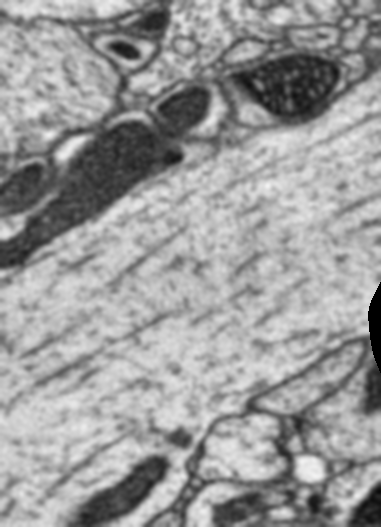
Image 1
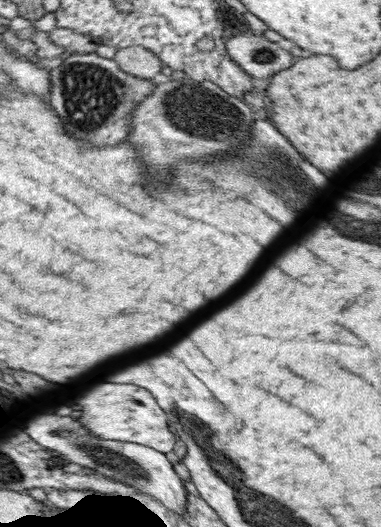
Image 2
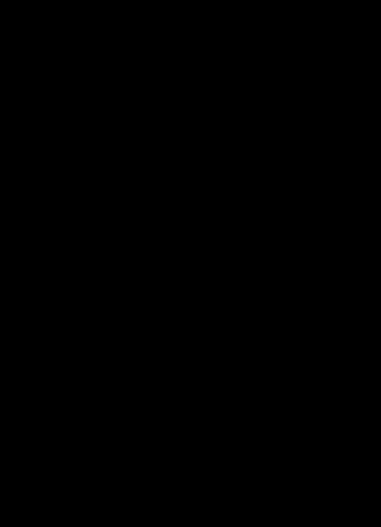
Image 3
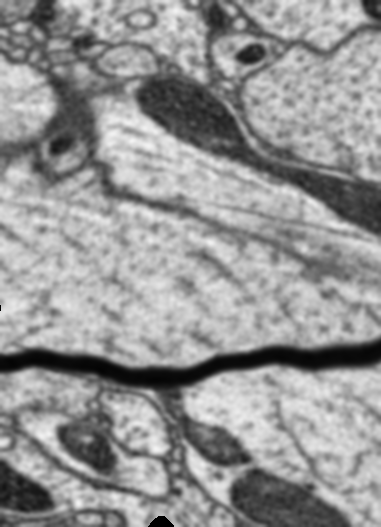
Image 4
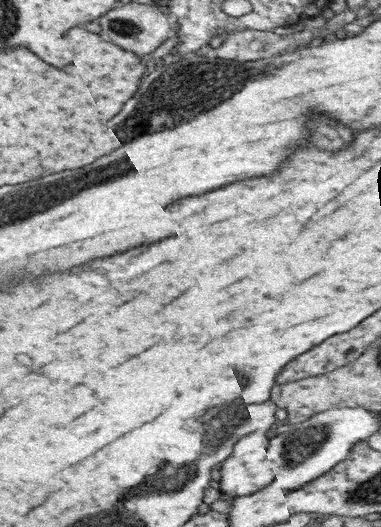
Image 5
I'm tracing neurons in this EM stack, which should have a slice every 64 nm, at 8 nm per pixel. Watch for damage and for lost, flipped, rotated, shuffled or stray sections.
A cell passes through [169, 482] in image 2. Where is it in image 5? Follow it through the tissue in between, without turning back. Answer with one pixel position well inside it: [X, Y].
[303, 452]

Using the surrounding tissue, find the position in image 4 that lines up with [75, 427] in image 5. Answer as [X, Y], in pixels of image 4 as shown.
[308, 384]

